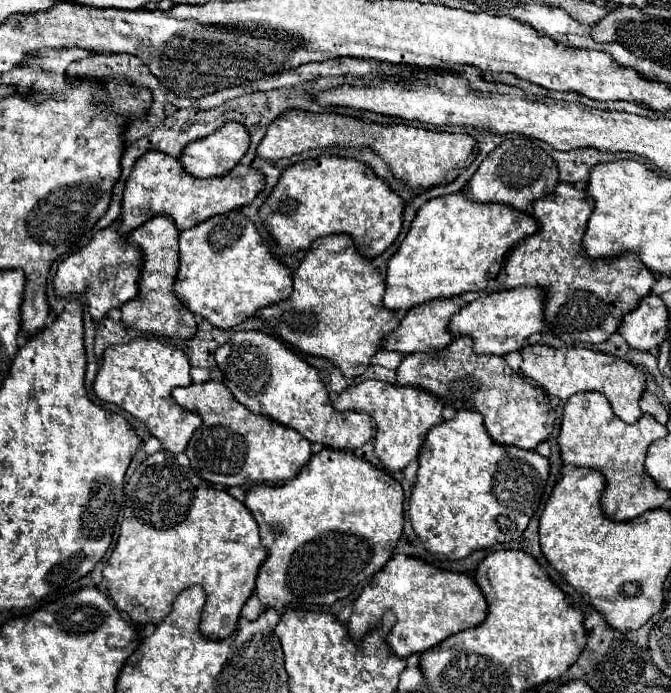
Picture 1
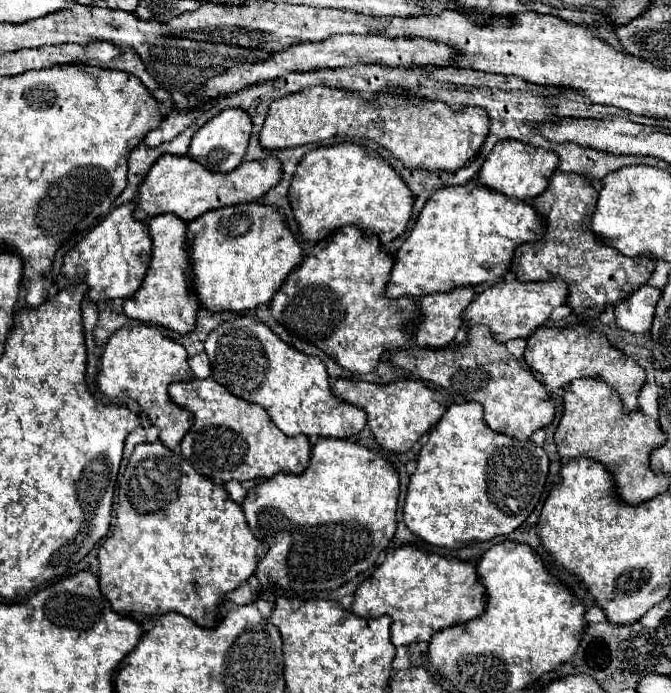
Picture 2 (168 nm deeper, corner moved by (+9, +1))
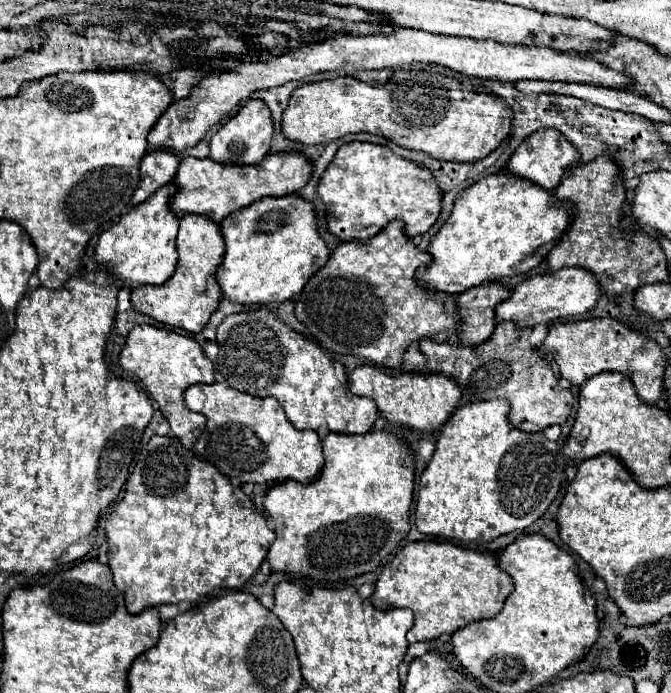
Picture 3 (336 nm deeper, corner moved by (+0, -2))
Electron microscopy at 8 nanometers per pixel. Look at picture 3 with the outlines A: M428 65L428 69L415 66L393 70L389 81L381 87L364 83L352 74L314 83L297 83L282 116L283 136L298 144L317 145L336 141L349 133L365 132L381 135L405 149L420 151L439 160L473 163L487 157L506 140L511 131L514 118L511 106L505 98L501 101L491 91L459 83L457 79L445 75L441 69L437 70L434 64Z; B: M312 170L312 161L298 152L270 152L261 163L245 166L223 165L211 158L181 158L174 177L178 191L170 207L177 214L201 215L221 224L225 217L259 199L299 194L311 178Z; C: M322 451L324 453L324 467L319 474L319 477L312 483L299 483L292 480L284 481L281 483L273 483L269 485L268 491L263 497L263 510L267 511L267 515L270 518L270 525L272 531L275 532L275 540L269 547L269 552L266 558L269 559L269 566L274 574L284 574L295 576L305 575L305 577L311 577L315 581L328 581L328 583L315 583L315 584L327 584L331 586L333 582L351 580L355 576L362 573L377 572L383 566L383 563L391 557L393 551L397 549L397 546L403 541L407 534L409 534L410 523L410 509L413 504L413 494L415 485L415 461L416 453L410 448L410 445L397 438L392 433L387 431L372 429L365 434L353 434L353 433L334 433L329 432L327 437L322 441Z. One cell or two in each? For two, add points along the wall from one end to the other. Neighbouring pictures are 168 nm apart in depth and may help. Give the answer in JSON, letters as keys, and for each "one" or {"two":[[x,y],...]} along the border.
{"A":"one","B":"one","C":"one"}

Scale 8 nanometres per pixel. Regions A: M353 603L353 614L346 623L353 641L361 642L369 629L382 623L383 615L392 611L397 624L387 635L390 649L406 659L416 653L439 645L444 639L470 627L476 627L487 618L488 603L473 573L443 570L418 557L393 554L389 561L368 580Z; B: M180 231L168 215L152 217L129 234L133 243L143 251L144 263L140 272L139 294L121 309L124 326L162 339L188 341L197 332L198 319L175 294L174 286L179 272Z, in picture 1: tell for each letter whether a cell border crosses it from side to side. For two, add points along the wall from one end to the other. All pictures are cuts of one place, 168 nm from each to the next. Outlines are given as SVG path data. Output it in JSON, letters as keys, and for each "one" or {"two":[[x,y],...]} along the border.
{"A":"one","B":"one"}

